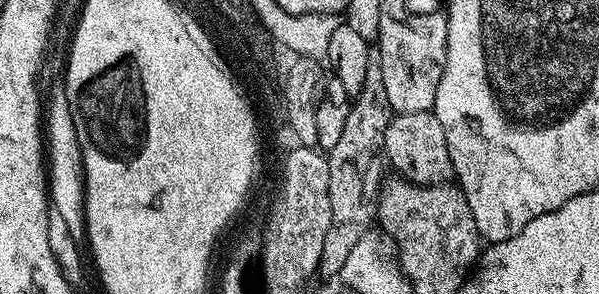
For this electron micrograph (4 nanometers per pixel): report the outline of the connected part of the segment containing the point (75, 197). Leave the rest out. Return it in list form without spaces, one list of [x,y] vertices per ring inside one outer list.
[[[56,85],[50,103],[46,105],[46,147],[50,203],[60,207],[72,239],[81,244],[87,236],[87,221],[84,217],[84,160],[81,159],[73,116],[70,115],[69,101],[62,85]]]

